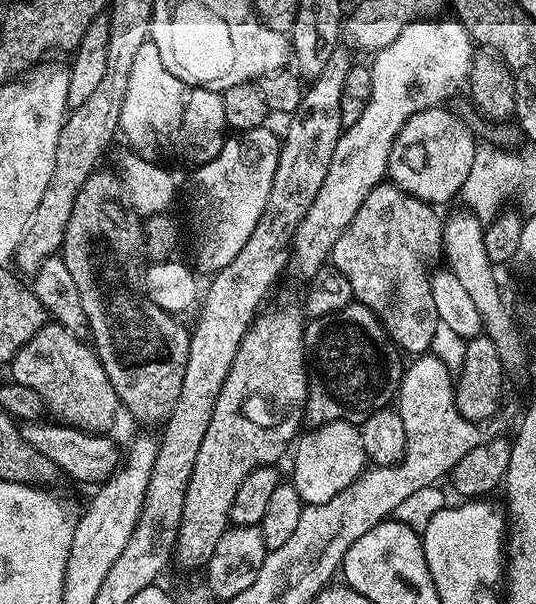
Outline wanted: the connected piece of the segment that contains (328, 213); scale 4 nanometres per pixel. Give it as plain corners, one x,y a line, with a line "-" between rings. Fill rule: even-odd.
437,16
427,20
411,22
398,32
386,48
377,50
370,62
372,72
372,95
366,104
366,112
358,119
358,124
347,127
341,133
338,144
334,148
334,156
330,160
330,168
326,172
326,180
322,180
322,188
318,188
318,196
314,196
314,204
310,204
310,212
298,224
296,235
292,241
291,265
305,276
317,274
331,259
332,249
338,238
362,207
366,196
372,189
385,181
388,173
388,161
390,160
390,148
394,148
394,140
398,132
402,132
402,124
410,120
423,110
429,110
435,106
444,106
447,98
452,98
468,81
468,74
472,70
472,55
474,43
466,32
466,28
455,17

